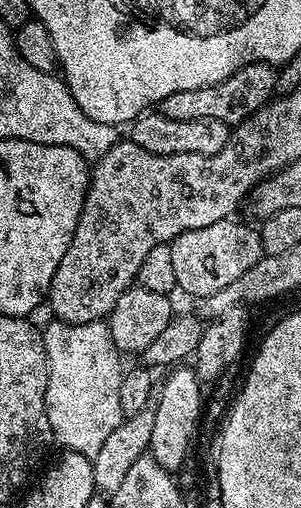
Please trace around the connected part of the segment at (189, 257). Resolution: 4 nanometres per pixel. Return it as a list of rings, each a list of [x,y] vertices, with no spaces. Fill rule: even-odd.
[[[225,220],[218,224],[206,224],[206,228],[194,228],[190,232],[182,232],[182,236],[178,236],[170,243],[176,285],[181,291],[184,289],[186,293],[193,294],[193,299],[205,298],[226,288],[226,284],[234,284],[234,280],[242,276],[242,272],[250,272],[250,268],[254,268],[254,264],[258,264],[258,260],[265,257],[259,229],[255,225],[247,226],[244,222],[236,221]]]

